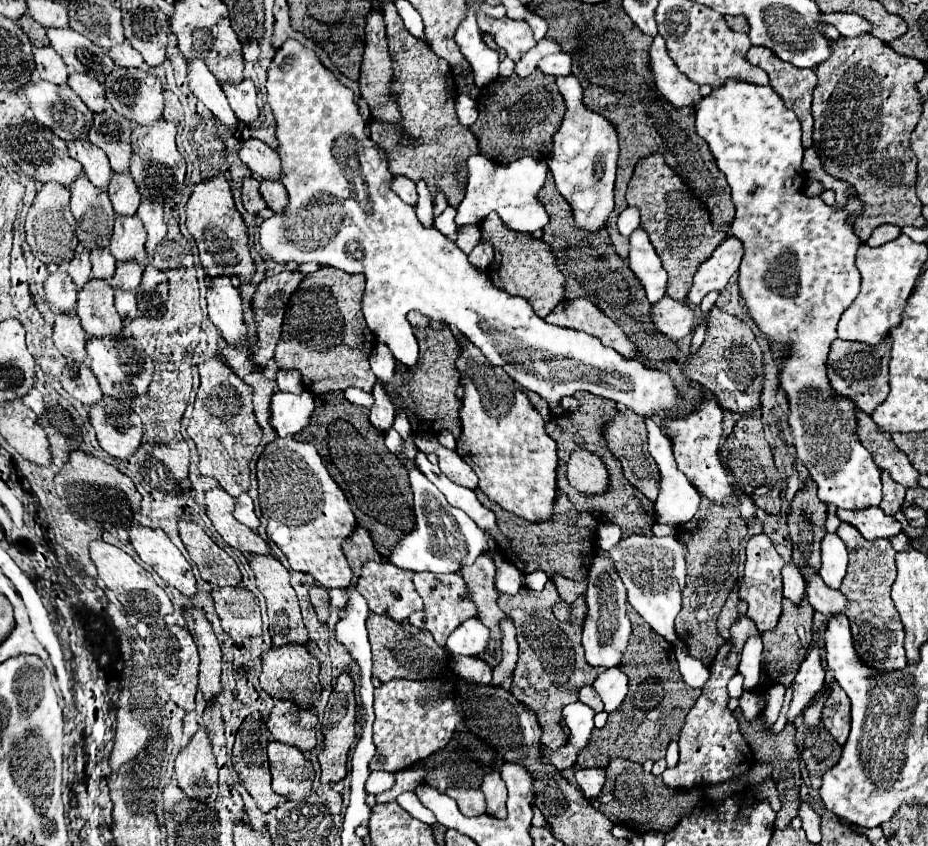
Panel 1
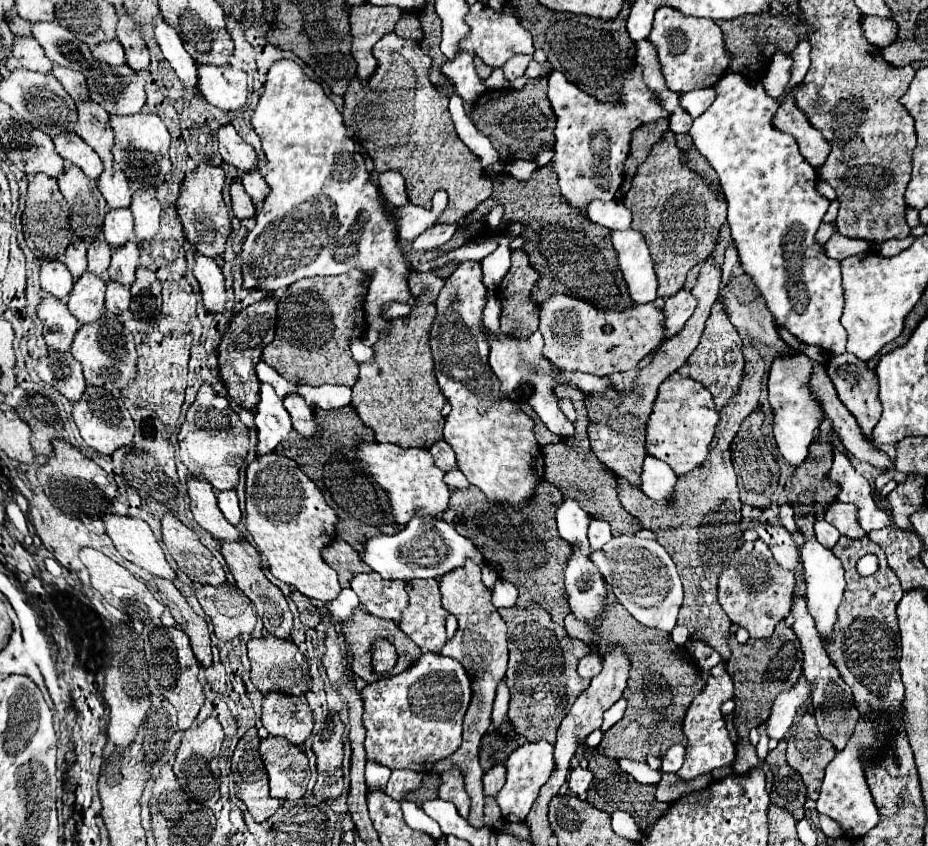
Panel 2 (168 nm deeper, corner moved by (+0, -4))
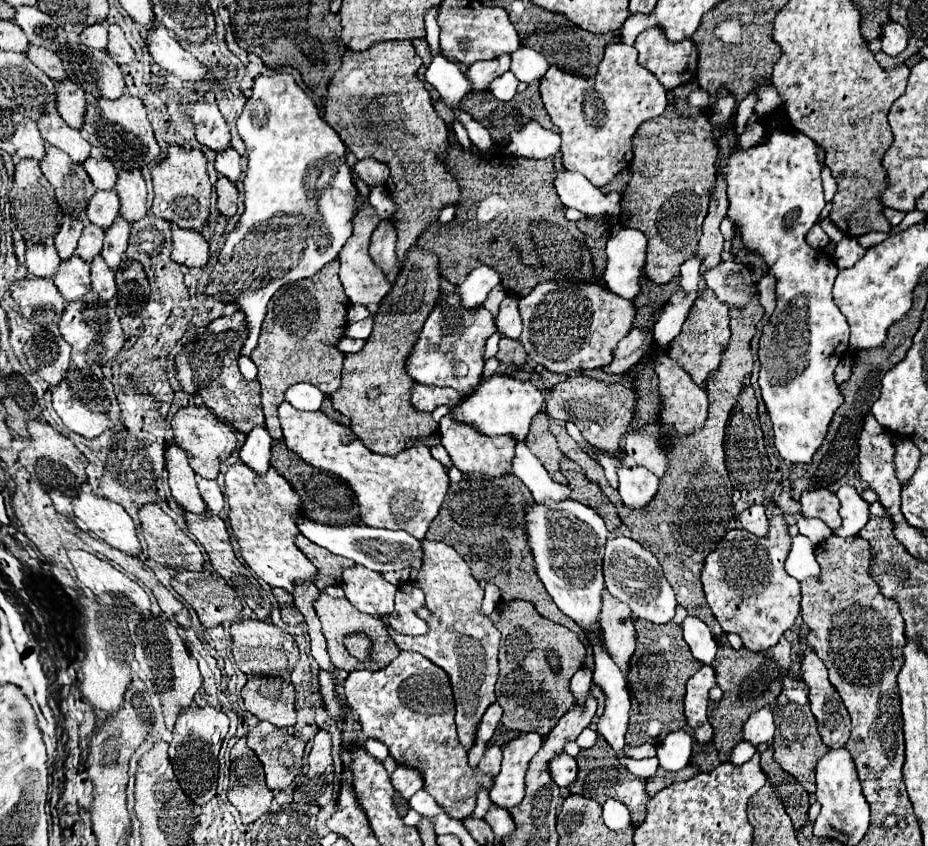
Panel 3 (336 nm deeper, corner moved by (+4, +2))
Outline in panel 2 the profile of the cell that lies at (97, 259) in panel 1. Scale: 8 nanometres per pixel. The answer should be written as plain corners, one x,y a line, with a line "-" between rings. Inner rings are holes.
95,240
89,250
87,250
87,260
89,260
89,272
97,274
97,276
103,276
109,268
109,262
111,262
111,248
105,240

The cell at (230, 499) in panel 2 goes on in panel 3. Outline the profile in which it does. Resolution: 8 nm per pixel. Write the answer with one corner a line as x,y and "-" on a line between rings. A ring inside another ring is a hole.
197,478
197,488
199,488
199,494
201,494
207,510
213,512
213,514
219,514
223,510
223,506
225,506
225,498
221,496
221,490
219,490
217,482

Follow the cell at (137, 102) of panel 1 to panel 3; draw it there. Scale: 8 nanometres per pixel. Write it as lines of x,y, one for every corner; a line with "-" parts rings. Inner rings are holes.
69,42
57,50
69,80
85,90
89,98
105,96
115,100
125,92
125,82
119,66
103,50
87,48
79,42

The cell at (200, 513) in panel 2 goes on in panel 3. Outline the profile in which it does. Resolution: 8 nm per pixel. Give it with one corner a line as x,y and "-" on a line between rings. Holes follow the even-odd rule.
175,444
165,446
165,468
169,472
169,488
175,502
189,512
205,512
205,504
197,492
195,474
187,464
187,454

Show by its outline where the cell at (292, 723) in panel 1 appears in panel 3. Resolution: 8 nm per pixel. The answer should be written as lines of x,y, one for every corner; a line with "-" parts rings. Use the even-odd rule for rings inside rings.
249,676
241,688
245,708
259,720
273,722
277,728
295,726
293,684
273,676

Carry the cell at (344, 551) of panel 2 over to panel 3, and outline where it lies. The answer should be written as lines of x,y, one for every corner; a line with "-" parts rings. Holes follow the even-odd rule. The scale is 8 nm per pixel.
297,536
295,538
295,544
297,548
315,564
317,568
317,576
313,580
313,584
319,588
319,590
325,590
327,586
331,584
339,584
341,582
341,572
345,568
351,568
355,562
351,560
345,560
341,556
333,556
329,550
321,550
321,546
317,544
311,544
309,540
305,540
303,536

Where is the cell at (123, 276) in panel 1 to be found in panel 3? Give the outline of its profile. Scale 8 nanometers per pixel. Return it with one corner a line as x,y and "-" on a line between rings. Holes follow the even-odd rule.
117,216
117,220
105,230
105,242
103,242
103,250
101,256
105,258
105,262
109,264
111,270
117,270
121,264
121,258
127,250
127,238
129,238
129,222
121,216

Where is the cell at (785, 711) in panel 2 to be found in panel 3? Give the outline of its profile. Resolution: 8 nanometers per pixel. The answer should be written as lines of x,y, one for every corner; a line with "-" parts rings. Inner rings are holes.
761,708
749,716
749,720
743,724
743,740
751,742
753,746
759,746
761,742
771,742
775,734
773,724
773,712
771,708

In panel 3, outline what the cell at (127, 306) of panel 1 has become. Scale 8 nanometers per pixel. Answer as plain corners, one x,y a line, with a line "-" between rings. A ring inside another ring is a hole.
95,256
91,262
91,288
103,298
103,300
111,300
117,292
117,284
115,284
115,274
113,270
105,264
105,260
101,256

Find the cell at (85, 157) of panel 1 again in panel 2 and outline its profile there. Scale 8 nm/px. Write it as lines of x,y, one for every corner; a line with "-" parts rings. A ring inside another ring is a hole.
67,132
67,134
59,134
53,138
55,142
55,150
59,156
63,156
67,162
79,166
85,176
89,176
91,180
97,180
103,172
103,162
99,160
97,152
87,146
75,132

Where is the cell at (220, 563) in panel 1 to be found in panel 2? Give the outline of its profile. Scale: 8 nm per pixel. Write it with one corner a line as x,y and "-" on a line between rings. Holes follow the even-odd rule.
167,512
161,520
165,550
175,558
179,570
183,570
195,584
221,586
227,582
227,572
217,556
199,542
199,536

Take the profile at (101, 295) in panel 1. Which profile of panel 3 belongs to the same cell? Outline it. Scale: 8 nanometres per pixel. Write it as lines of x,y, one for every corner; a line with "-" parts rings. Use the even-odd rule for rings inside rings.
73,254
71,258
61,260
53,282
65,300
77,300
91,290
89,264

